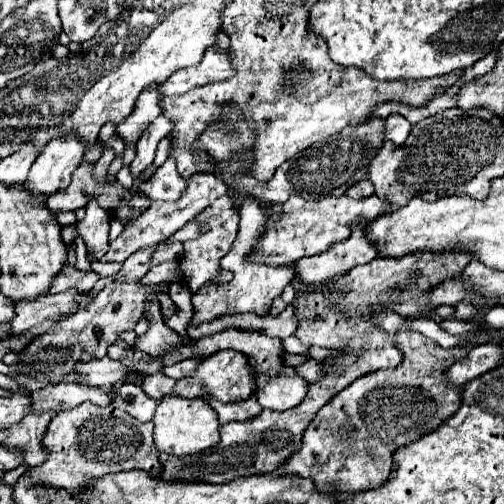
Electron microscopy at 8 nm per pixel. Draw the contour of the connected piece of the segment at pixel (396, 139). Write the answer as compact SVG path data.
M390 115L384 121L384 137L396 145L402 145L410 135L410 123L402 115Z

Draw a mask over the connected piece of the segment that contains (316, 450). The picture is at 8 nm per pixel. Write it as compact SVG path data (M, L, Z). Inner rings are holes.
M402 331L396 333L396 343L404 353L404 361L394 369L380 369L356 379L352 385L342 389L330 403L326 403L310 427L304 431L302 447L296 451L282 467L280 473L294 473L300 477L314 479L320 491L332 491L340 487L342 493L360 493L370 491L370 487L382 487L386 483L390 469L392 469L392 453L398 447L406 447L406 443L414 443L422 435L438 429L450 415L454 415L462 405L462 387L450 387L444 372L458 359L468 355L466 349L444 349L438 343L430 341L428 337ZM340 427L346 427L348 437L340 435Z

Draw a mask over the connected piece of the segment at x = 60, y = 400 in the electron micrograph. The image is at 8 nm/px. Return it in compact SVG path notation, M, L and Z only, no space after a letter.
M130 379L118 381L106 389L100 387L84 387L78 383L58 383L58 385L46 385L42 389L36 389L30 393L30 413L34 411L68 411L78 407L84 401L90 401L94 405L106 407L114 401L114 395L118 393L118 387L122 387L122 383L128 383Z

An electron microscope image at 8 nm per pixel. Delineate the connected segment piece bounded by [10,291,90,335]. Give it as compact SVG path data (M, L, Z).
M66 291L58 295L40 295L34 301L18 301L14 307L14 317L10 321L10 333L20 335L46 319L58 319L60 315L68 313L76 301L80 303L78 307L86 307L90 303L90 299L82 299L82 295L76 291Z

